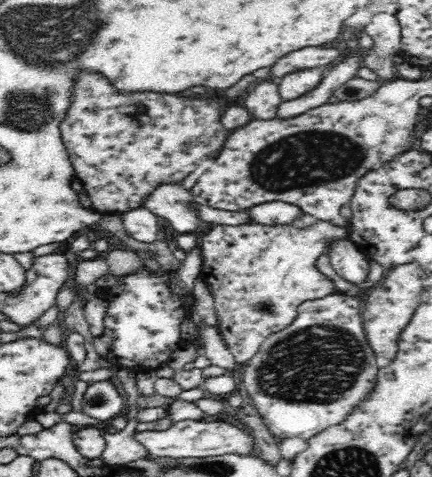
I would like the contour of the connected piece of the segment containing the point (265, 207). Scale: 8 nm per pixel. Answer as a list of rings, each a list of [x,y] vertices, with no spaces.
[[[271,201],[253,206],[245,212],[248,212],[251,217],[248,223],[265,224],[265,226],[284,226],[284,224],[293,223],[294,220],[304,215],[298,206],[282,201]]]

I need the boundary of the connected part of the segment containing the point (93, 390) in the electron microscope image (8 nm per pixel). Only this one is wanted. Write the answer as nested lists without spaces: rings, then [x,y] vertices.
[[[112,380],[93,382],[89,385],[81,400],[82,411],[100,421],[116,418],[126,410],[124,398],[116,389]]]

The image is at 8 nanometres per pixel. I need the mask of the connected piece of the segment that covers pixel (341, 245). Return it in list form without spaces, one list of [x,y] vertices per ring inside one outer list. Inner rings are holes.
[[[346,239],[330,244],[330,263],[334,272],[352,284],[362,284],[370,274],[370,259],[352,242]]]

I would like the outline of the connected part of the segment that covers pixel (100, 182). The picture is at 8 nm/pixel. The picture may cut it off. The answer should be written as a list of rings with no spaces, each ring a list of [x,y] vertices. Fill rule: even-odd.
[[[78,72],[60,133],[94,211],[120,214],[137,210],[160,184],[183,184],[188,174],[224,146],[228,129],[221,123],[221,108],[219,94],[204,100],[158,92],[122,94],[101,74]]]

